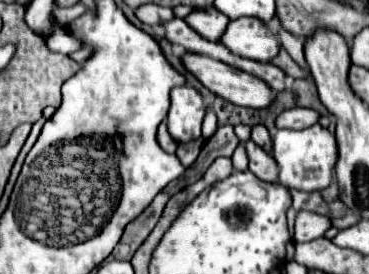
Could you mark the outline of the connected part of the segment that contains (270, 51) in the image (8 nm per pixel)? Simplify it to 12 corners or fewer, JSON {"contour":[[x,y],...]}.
{"contour":[[253,17],[231,21],[219,43],[271,61],[281,41]]}

